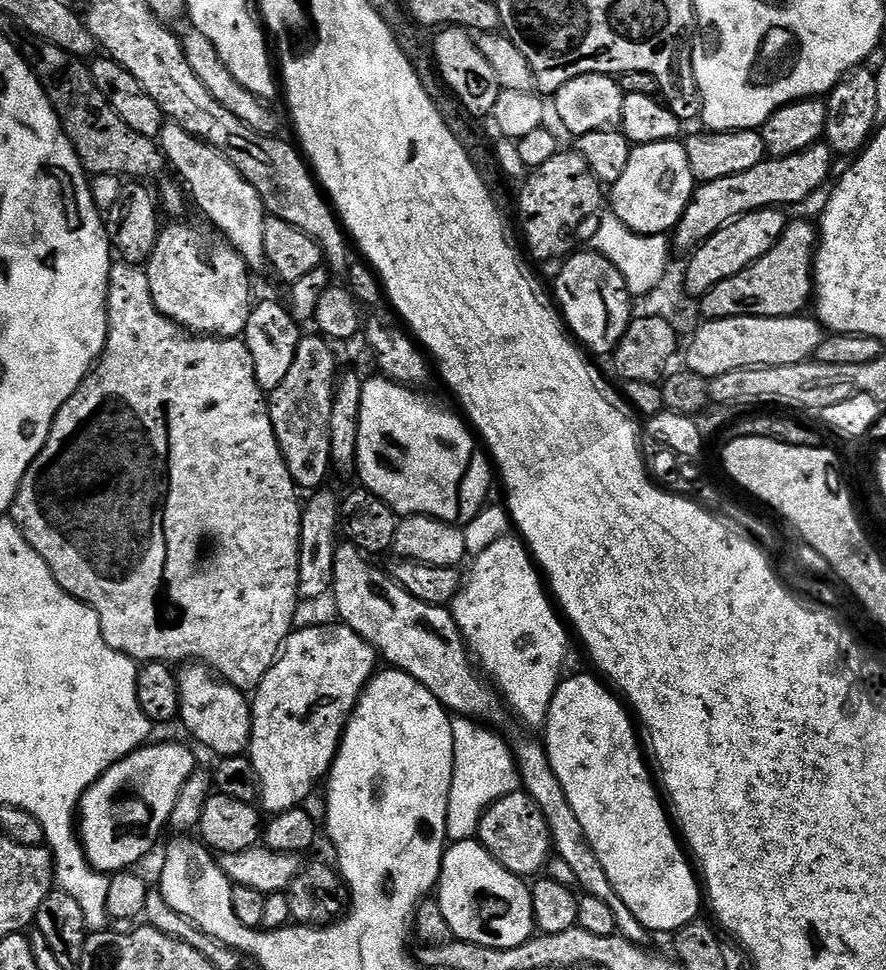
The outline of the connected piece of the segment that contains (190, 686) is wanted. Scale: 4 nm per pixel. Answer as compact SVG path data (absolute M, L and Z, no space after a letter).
M199 662L189 663L179 669L176 681L178 682L178 694L180 695L179 723L184 723L184 728L204 748L213 752L213 757L243 756L247 753L248 744L252 740L252 706L249 697L241 689L233 684L226 684L215 675L206 673L205 665Z

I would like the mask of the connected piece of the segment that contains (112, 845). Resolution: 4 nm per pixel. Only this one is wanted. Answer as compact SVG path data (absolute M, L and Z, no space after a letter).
M155 744L138 748L126 758L122 758L110 770L102 773L92 783L78 801L78 835L80 845L92 867L100 872L115 874L135 869L136 863L143 856L152 852L156 844L156 835L165 827L169 827L174 810L174 802L178 802L178 794L182 794L182 786L186 786L186 778L198 770L196 756L184 744Z

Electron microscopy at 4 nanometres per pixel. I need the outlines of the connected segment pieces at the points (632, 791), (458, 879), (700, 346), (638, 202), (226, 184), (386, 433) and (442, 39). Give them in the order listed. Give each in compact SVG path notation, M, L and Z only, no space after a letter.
M592 676L561 679L552 695L552 705L546 721L548 761L558 782L562 782L562 790L566 790L566 798L570 798L570 807L574 809L582 830L586 830L586 838L594 854L598 854L598 862L602 862L602 870L606 870L606 878L610 878L610 886L614 886L618 898L622 898L622 902L630 906L630 914L634 914L634 918L638 918L638 922L642 922L649 933L675 934L679 928L701 915L702 888L694 868L692 873L692 868L688 865L689 857L674 831L673 821L670 816L668 821L668 816L664 813L665 801L658 788L656 793L656 788L648 777L648 768L644 765L644 756L640 753L640 744L632 729L633 717L629 709L621 704Z
M475 839L457 840L445 851L439 892L440 909L457 940L509 948L522 946L536 932L529 885L501 866Z
M808 314L782 318L739 316L721 320L704 320L692 336L688 349L683 349L683 367L710 381L716 376L730 374L743 368L777 368L811 361L826 332L819 320Z
M679 139L638 144L633 147L622 178L610 186L610 212L631 232L643 236L663 236L675 229L697 187L698 181L690 170L690 158L686 158L686 150Z
M171 122L165 123L158 137L158 143L161 152L164 153L165 161L171 167L172 164L176 167L177 174L181 176L179 179L186 185L191 199L193 196L197 206L208 215L207 223L231 244L249 265L263 265L265 259L262 226L266 209L258 190L254 190L250 182L243 180L235 166L217 148L182 130L182 126Z
M379 374L373 376L373 380L364 380L362 390L356 455L359 483L401 517L433 516L452 524L452 516L456 516L456 484L464 476L468 452L478 451L477 437L459 415L431 404L416 393L419 391L385 380Z
M459 26L445 27L437 31L435 36L436 41L431 41L430 51L444 87L460 101L460 107L469 117L491 117L494 102L498 102L502 89L490 62L482 54L479 43L475 39L471 40L468 37L471 35Z

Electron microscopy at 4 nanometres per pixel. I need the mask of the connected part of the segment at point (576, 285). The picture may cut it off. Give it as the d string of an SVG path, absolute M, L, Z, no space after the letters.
M573 251L559 265L560 273L556 276L556 300L560 303L561 312L559 315L567 331L585 349L588 347L590 351L597 352L600 356L611 357L622 334L626 334L628 324L634 318L634 311L632 312L634 297L628 290L626 278L622 278L614 262L606 259L601 252L587 251Z

